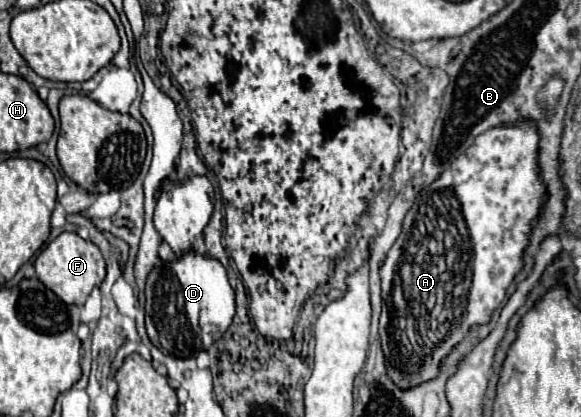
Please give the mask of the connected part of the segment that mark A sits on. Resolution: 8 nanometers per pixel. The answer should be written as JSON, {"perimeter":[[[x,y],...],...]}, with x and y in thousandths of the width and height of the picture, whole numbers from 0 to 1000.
{"perimeter":[[[898,285],[898,295],[881,295],[878,305],[847,305],[823,324],[823,333],[740,439],[740,453],[726,448],[702,501],[692,530],[692,559],[654,640],[657,751],[651,775],[664,899],[671,899],[692,938],[750,909],[764,861],[802,813],[809,784],[843,770],[850,741],[871,717],[874,683],[898,650],[898,607],[912,588],[919,530],[943,482],[926,362],[929,319],[916,285]]]}

